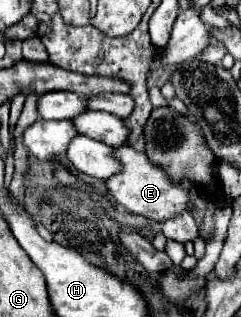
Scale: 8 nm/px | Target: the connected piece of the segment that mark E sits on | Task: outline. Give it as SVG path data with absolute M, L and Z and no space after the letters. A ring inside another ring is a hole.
M120 145L120 147L114 147L112 155L122 165L122 169L120 169L120 173L106 179L106 187L112 193L112 197L116 199L116 203L122 205L126 211L144 215L154 221L164 221L164 219L170 219L170 217L182 213L182 211L192 211L188 191L182 185L172 183L162 173L162 169L156 169L148 161L146 153L138 153L130 145Z

